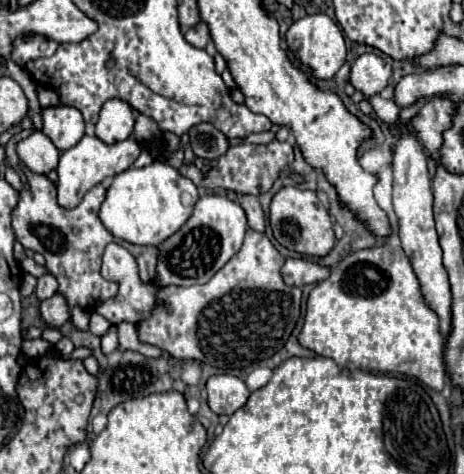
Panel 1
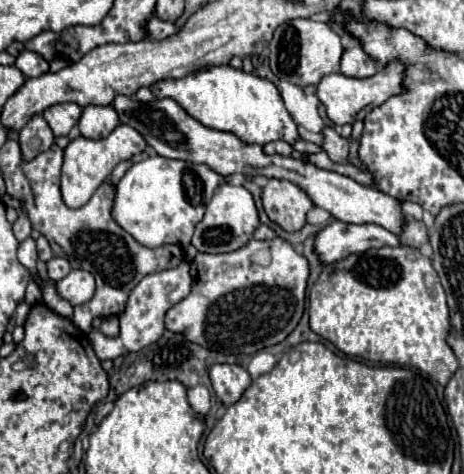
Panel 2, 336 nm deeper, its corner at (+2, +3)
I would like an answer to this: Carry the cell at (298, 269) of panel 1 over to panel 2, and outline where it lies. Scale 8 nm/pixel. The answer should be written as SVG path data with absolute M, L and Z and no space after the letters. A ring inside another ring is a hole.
M333 221L323 227L315 237L315 253L323 265L331 265L353 253L363 253L369 247L399 245L397 235L379 225L349 225Z

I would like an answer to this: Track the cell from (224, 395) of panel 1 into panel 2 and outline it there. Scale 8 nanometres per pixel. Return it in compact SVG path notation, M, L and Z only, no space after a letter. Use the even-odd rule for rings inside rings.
M227 363L213 365L209 371L209 377L217 399L225 407L233 405L243 395L243 391L251 385L249 373L239 365L227 365Z

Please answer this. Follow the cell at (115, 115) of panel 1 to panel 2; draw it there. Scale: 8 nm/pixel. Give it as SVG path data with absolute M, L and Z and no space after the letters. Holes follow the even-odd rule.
M89 105L79 119L81 135L87 139L103 139L119 125L119 115L111 105Z

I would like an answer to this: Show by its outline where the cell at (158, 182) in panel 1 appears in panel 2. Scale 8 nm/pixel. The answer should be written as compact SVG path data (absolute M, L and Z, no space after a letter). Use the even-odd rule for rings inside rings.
M153 155L141 163L135 163L121 177L117 183L111 215L119 227L123 227L145 247L161 247L165 243L187 247L195 225L203 219L213 189L221 181L223 177L211 171L207 165Z

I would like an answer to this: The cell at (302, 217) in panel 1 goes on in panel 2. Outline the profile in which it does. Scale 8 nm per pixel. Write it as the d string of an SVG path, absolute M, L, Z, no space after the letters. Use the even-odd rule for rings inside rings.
M271 179L265 187L263 187L263 207L267 217L277 223L281 229L285 231L299 231L305 223L307 223L307 213L315 207L311 203L311 199L307 199L305 191L299 191L299 187L295 187L295 183L287 183L281 179Z

